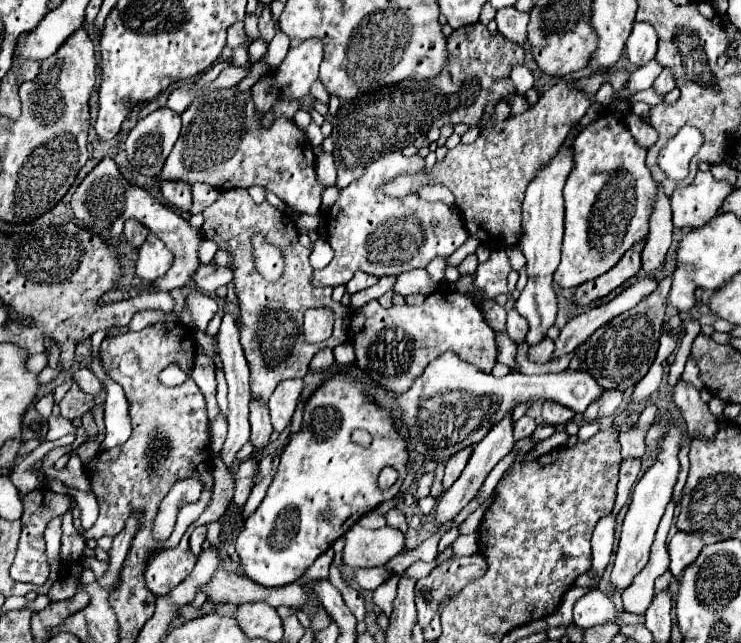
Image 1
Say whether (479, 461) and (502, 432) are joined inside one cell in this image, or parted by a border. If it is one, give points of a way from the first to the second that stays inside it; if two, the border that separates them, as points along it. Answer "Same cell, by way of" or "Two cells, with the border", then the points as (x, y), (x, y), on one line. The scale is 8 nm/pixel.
Same cell, by way of (484, 455)

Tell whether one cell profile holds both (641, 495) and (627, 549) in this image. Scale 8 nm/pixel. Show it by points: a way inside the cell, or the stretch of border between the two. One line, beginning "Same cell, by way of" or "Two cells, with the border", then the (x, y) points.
Same cell, by way of (633, 522)

